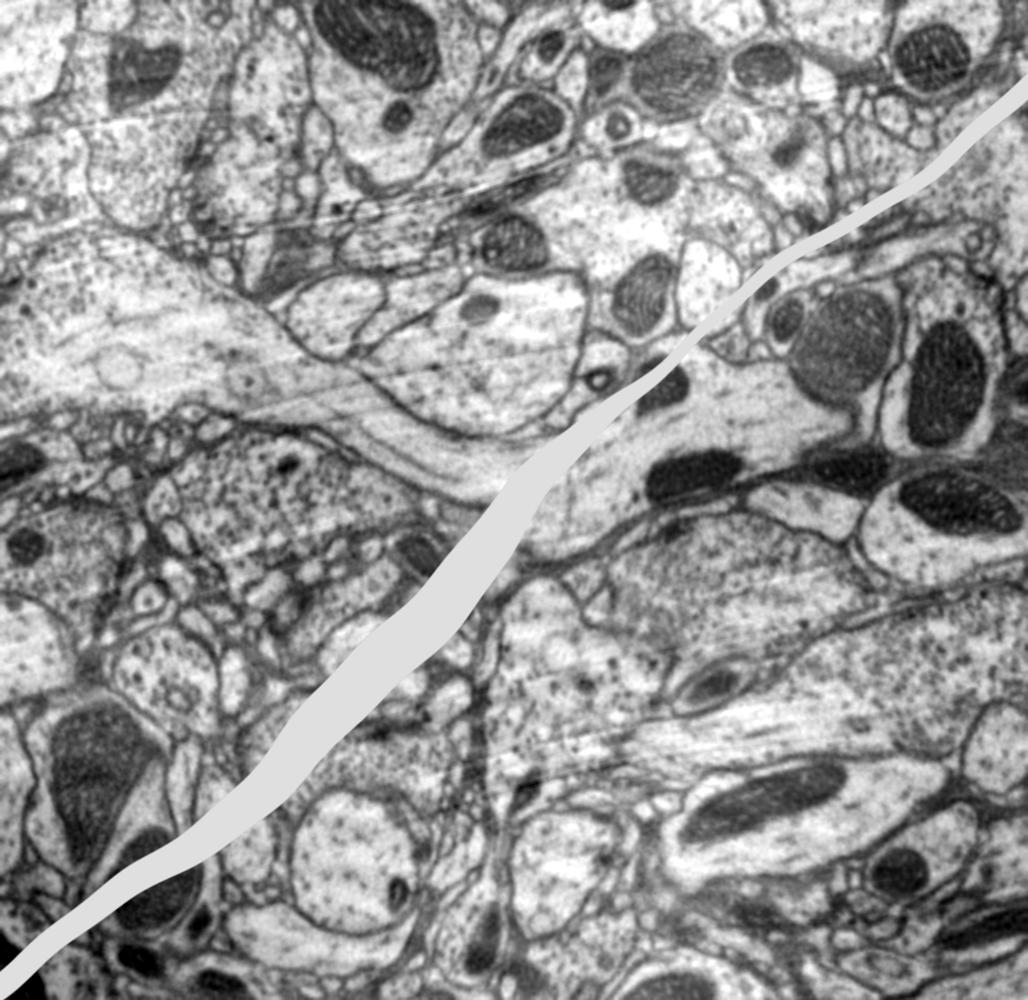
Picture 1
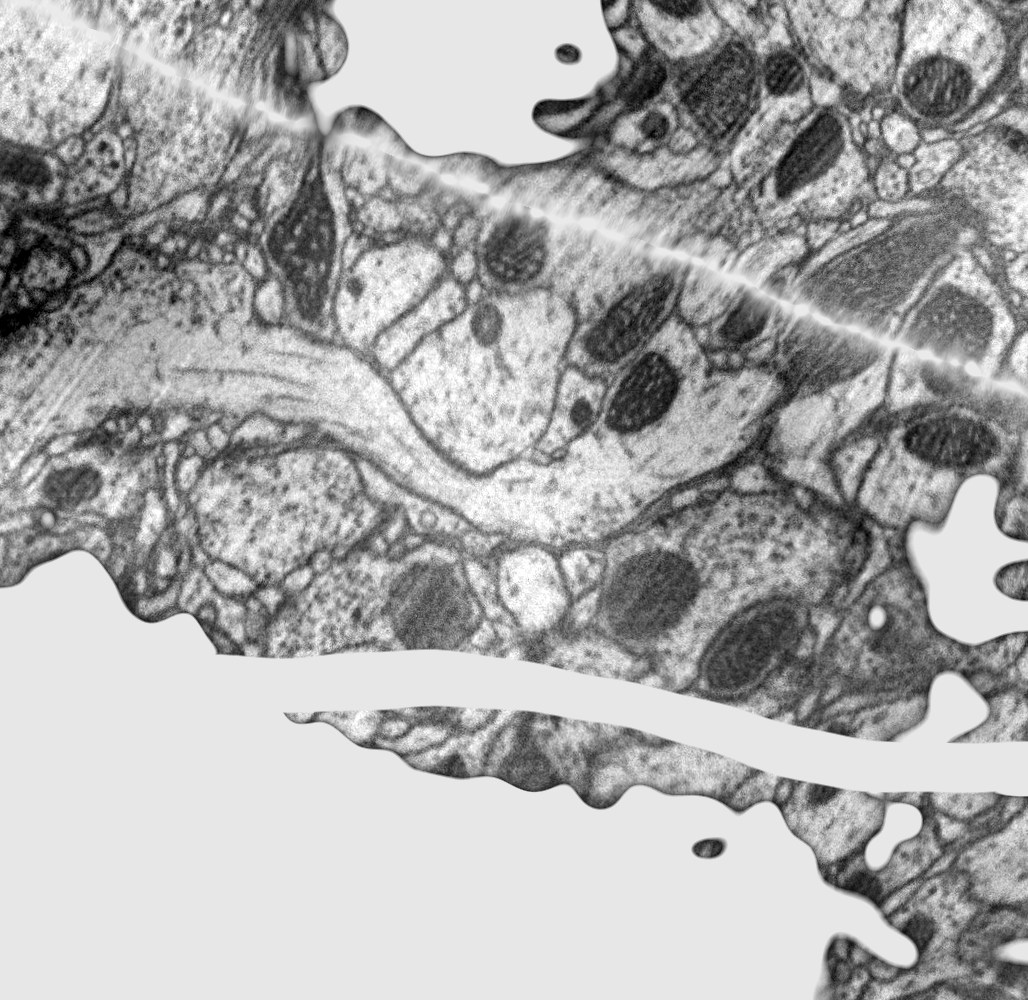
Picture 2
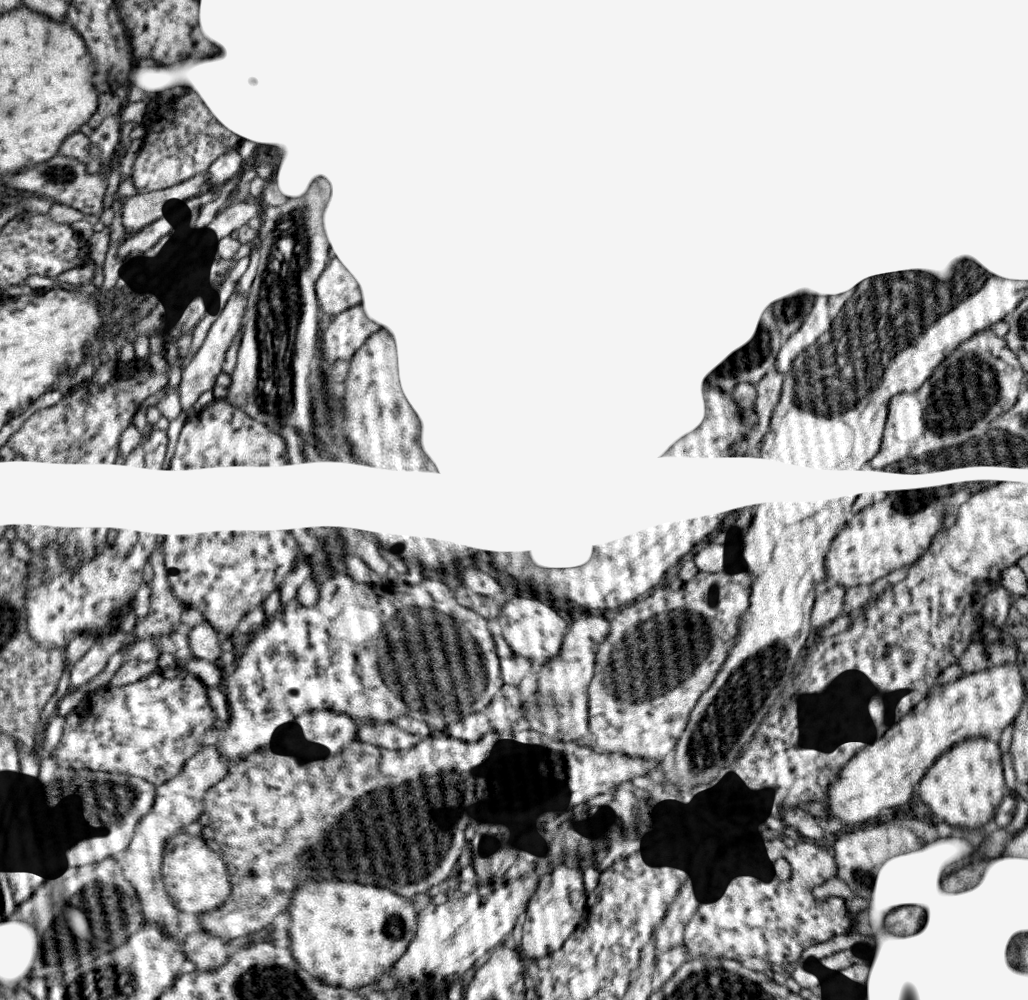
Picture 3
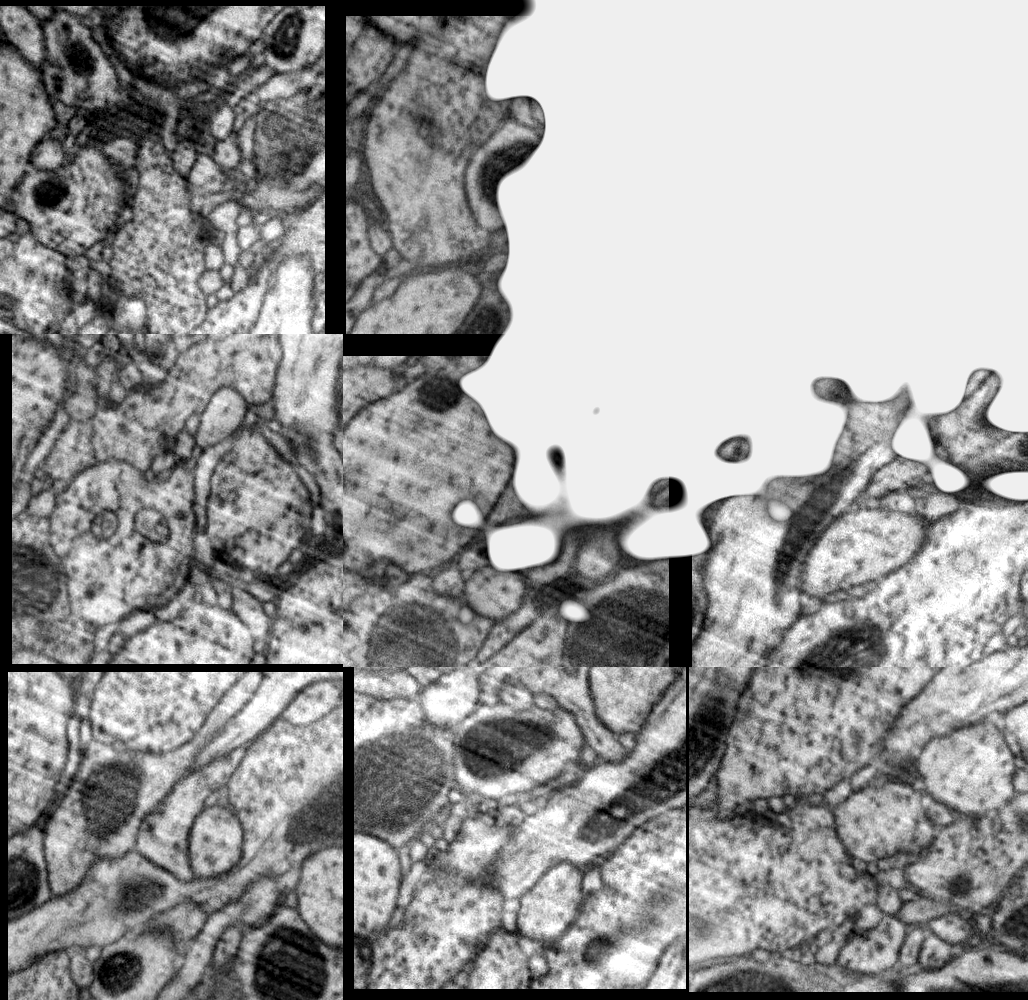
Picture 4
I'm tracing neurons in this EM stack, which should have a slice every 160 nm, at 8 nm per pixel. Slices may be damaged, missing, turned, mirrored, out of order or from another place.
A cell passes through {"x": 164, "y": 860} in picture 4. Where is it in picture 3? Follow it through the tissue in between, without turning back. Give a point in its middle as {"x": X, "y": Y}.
{"x": 178, "y": 803}

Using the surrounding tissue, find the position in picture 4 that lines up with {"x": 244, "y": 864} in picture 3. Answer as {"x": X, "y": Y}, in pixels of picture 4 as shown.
{"x": 258, "y": 828}

